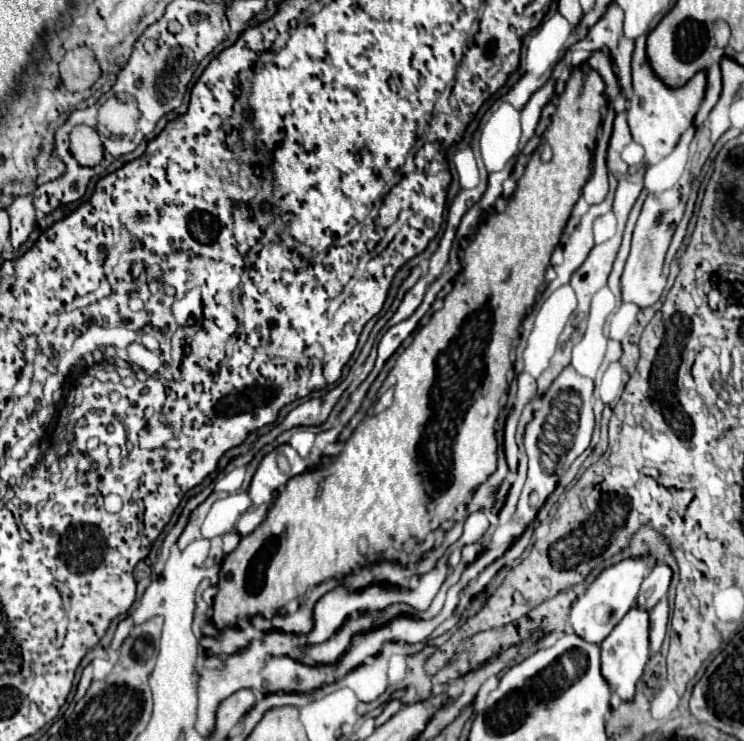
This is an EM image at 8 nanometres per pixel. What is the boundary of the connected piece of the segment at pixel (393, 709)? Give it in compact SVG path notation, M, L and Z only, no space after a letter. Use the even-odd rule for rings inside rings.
M391 699L391 701L387 703L387 707L383 709L383 713L375 719L375 725L383 725L383 723L385 723L389 717L393 717L393 715L403 707L403 705L405 705L405 703L401 703L399 699Z

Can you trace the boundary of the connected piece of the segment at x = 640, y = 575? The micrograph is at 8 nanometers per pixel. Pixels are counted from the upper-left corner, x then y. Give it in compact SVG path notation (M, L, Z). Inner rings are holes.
M629 557L603 569L571 607L571 623L575 633L579 637L585 637L585 641L589 643L601 643L613 631L617 621L621 621L621 617L631 609L633 601L637 599L641 581L649 575L651 567L653 567L651 557Z

